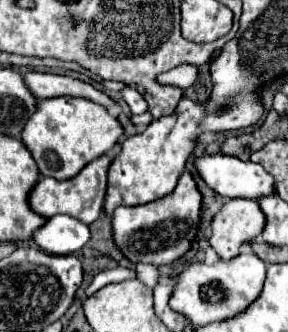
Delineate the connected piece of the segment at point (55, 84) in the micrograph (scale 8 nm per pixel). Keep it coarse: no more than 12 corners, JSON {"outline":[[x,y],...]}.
{"outline":[[26,72],[34,98],[80,96],[114,102],[92,84],[48,72]]}

